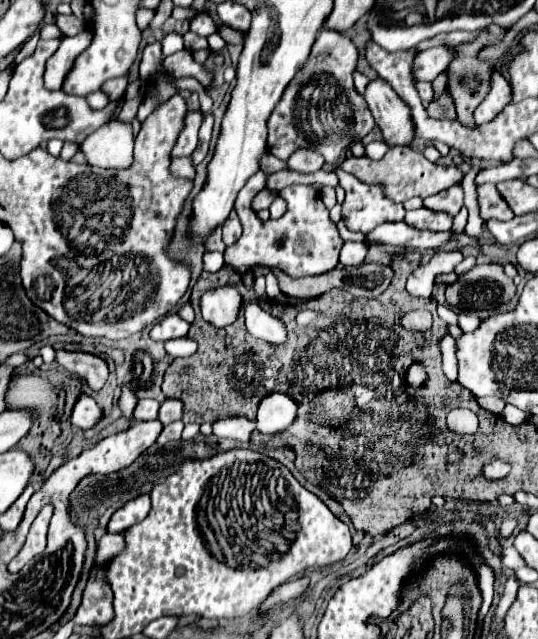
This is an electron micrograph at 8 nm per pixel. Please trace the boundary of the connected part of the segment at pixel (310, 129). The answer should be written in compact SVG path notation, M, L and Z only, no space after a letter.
M332 29L320 31L308 63L290 81L288 91L282 95L268 119L268 151L274 157L288 161L294 149L314 147L324 155L326 163L338 165L344 161L352 139L362 139L370 129L374 129L372 117L368 123L354 119L360 111L366 111L366 101L354 89L352 73L356 71L358 55L354 59L352 53L354 45L346 35Z

